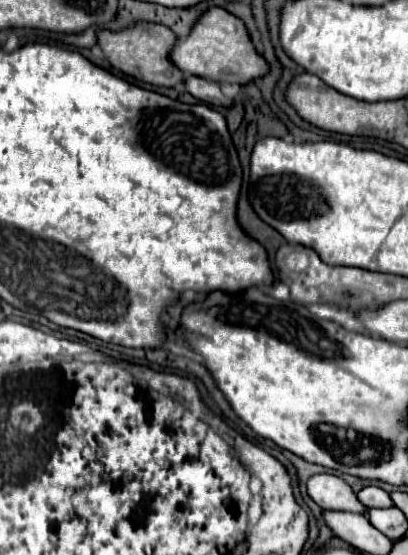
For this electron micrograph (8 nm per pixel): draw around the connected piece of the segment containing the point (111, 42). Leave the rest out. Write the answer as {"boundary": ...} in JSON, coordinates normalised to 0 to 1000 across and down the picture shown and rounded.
{"boundary":[[[333,41],[294,59],[284,56],[240,56],[240,81],[260,95],[260,106],[284,121],[289,128],[392,157],[426,157],[446,150],[446,139],[426,139],[426,117],[417,110],[417,92],[426,88],[436,67],[402,45],[387,41]]]}

